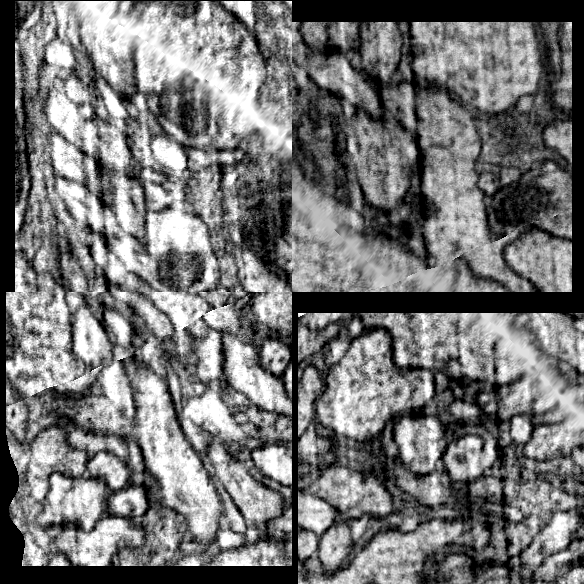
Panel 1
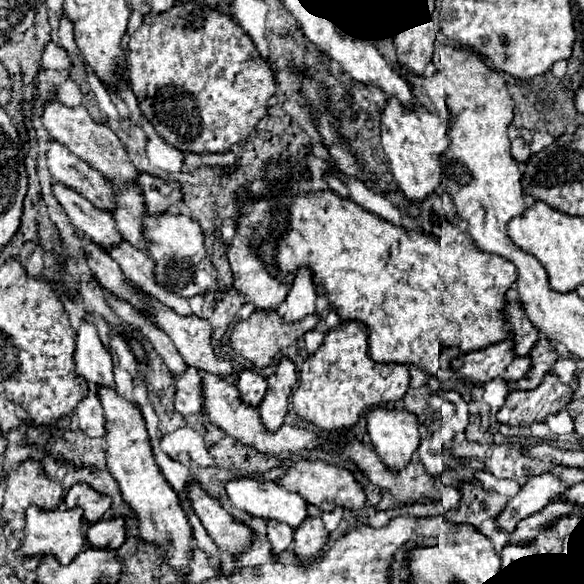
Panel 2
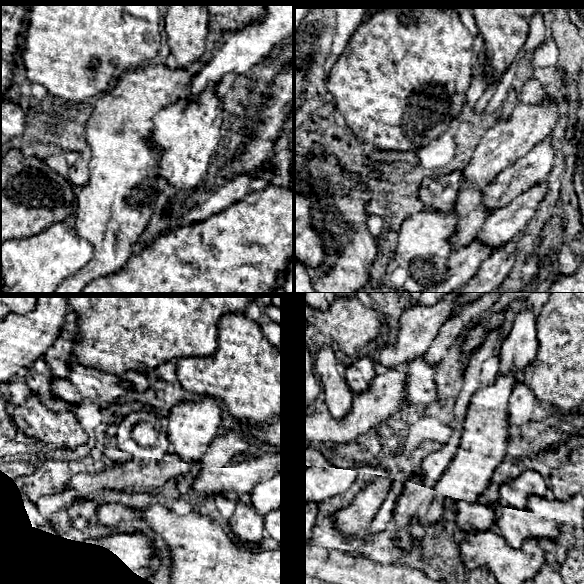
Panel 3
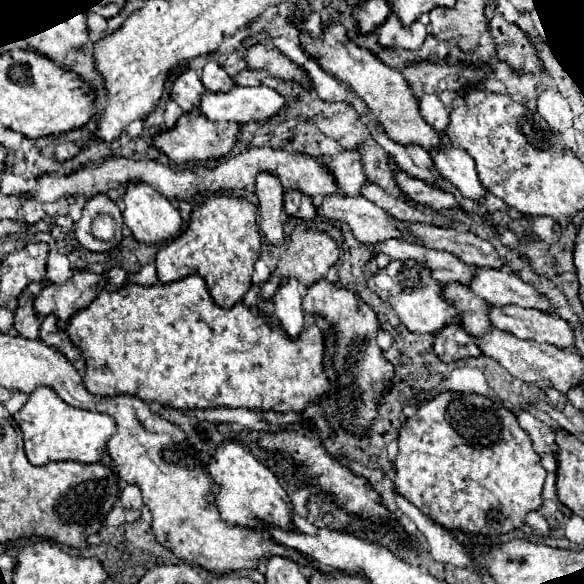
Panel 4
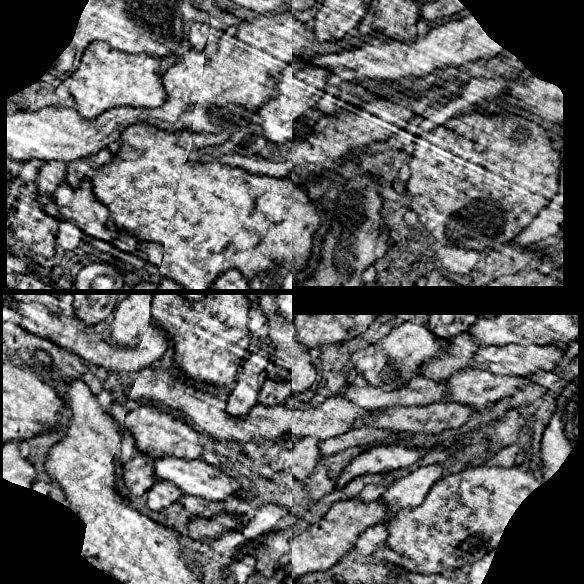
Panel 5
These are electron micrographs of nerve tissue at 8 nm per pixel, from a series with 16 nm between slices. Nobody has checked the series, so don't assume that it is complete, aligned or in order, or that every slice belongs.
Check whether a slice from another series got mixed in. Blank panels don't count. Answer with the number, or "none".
none

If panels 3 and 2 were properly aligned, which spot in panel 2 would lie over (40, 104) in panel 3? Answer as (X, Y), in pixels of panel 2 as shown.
(559, 82)

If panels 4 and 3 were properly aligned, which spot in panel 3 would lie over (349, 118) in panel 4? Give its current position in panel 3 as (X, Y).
(440, 433)

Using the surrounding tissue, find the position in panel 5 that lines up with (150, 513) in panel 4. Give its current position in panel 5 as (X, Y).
(214, 52)

